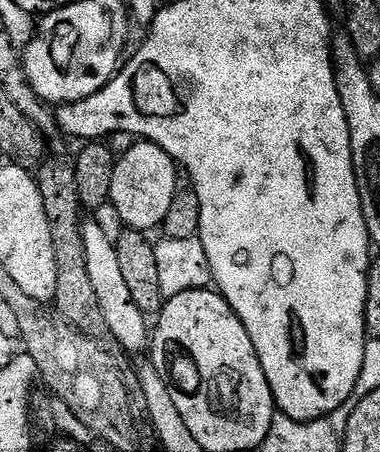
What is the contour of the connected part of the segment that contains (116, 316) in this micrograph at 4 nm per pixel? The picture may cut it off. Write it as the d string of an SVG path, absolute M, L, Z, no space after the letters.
M86 220L82 226L83 245L87 250L87 271L94 284L95 295L100 299L100 307L106 316L107 327L112 340L116 340L127 352L145 352L151 343L151 327L148 316L139 311L128 290L127 283L120 270L118 251L114 238L95 221Z

